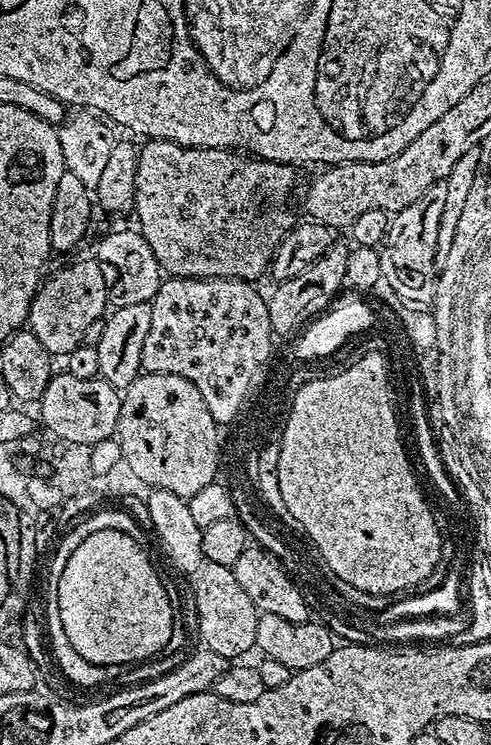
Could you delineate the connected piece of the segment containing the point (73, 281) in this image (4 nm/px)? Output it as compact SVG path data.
M89 258L74 264L58 273L53 280L46 281L44 289L33 295L32 307L28 309L27 327L49 354L56 358L67 357L68 353L85 343L84 335L91 330L92 323L105 315L104 308L109 307L109 287L109 279L95 259Z

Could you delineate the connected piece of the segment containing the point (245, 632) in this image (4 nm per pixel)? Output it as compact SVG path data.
M206 562L198 573L200 584L195 587L197 601L196 620L200 624L200 636L204 639L203 647L225 660L238 658L250 650L253 651L257 638L257 618L259 612L246 595L246 590L239 586L232 568Z

